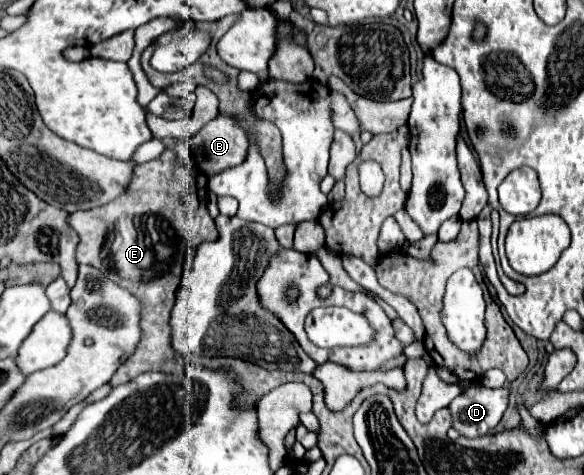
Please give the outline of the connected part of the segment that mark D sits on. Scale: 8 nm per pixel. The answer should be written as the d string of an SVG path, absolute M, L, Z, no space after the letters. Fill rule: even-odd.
M472 385L448 405L452 413L452 427L470 439L486 435L500 423L502 413L508 407L508 395L508 385L500 389Z

